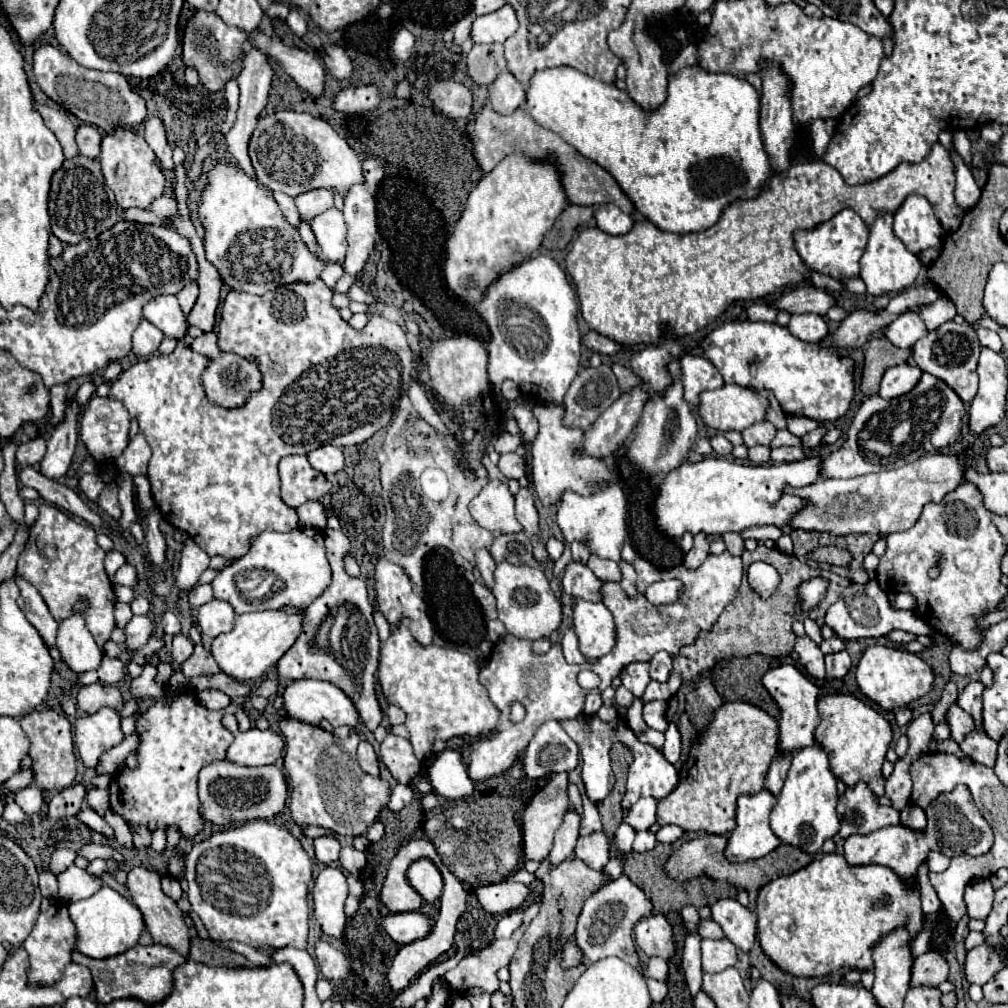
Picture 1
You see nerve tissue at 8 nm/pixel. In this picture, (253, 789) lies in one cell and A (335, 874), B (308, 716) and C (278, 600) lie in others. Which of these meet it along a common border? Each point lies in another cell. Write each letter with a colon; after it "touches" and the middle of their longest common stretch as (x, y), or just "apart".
A: apart
B: apart
C: apart

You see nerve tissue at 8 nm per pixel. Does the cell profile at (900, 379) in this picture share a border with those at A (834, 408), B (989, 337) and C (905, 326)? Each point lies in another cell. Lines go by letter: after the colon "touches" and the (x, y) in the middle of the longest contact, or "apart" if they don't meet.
A: apart
B: apart
C: apart

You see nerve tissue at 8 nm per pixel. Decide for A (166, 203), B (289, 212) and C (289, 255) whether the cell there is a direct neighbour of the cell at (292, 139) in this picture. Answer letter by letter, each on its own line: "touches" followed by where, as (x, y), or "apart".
A: apart
B: touches (284, 193)
C: touches (264, 185)

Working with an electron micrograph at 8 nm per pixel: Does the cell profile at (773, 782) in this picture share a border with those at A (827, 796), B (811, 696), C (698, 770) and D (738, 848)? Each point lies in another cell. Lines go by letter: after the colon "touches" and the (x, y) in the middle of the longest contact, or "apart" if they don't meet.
A: touches (786, 774)
B: touches (785, 750)
C: touches (768, 768)
D: touches (769, 791)

